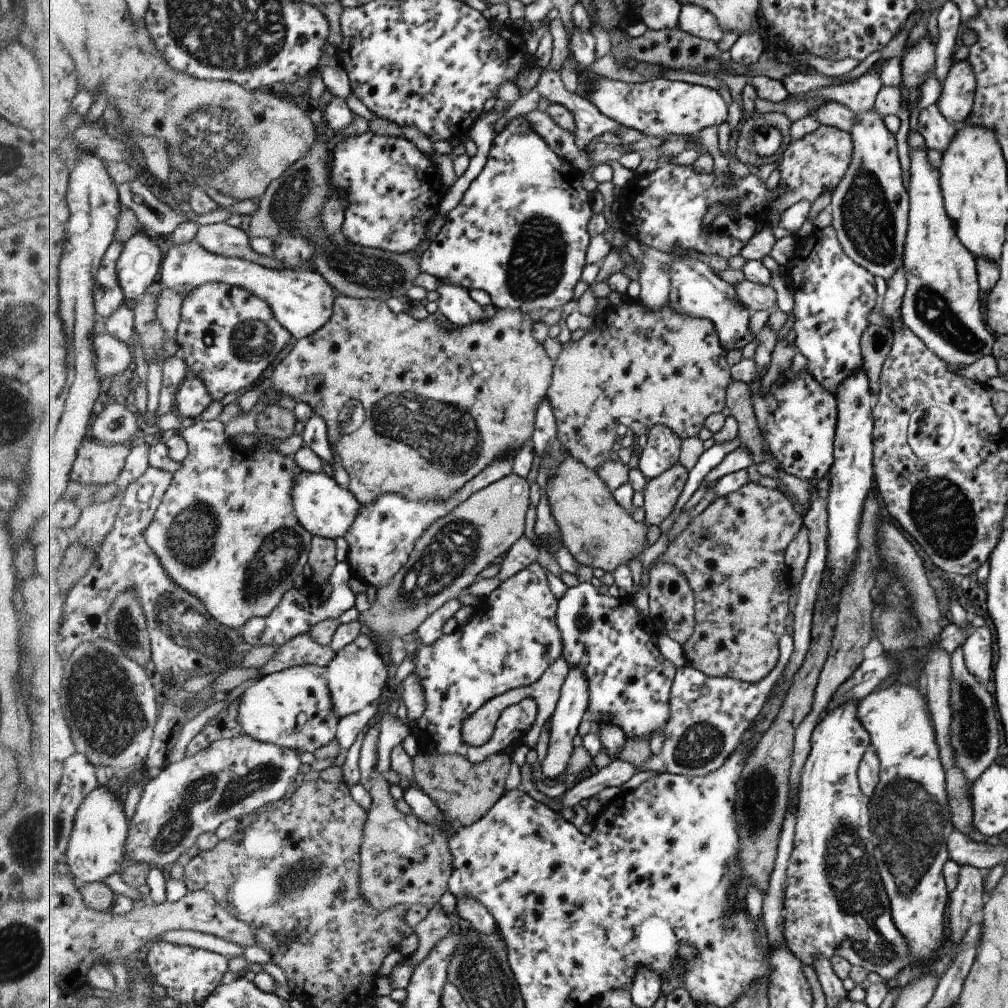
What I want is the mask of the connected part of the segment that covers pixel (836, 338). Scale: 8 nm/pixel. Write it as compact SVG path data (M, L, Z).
M828 225L823 229L815 228L807 243L799 245L797 255L789 265L786 280L796 296L796 325L792 336L796 338L799 349L807 357L807 369L811 375L829 390L829 393L834 394L844 380L854 376L863 366L860 337L870 324L868 314L872 310L876 311L879 303L879 295L874 289L874 275L847 255L839 241L838 231Z

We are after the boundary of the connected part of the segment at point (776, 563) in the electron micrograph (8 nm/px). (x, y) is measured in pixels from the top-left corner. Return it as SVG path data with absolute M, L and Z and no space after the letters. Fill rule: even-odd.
M762 483L744 485L740 490L727 494L725 497L718 497L710 506L688 524L688 527L680 536L675 539L665 554L660 557L663 561L668 561L679 566L684 574L687 574L691 585L694 587L697 596L697 617L698 626L694 636L684 645L687 658L691 666L705 672L711 677L732 677L738 680L757 683L763 681L779 665L782 653L783 636L791 631L790 614L794 612L791 607L791 597L793 596L794 570L790 567L787 558L787 550L790 548L805 526L805 517L798 514L794 502L779 489L764 486Z

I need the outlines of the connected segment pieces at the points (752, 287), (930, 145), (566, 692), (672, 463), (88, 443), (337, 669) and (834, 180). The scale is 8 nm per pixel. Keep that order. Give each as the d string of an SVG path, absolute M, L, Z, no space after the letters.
M746 279L736 286L741 301L753 314L778 308L778 290L772 284L762 284Z
M936 103L918 113L916 132L925 140L927 149L939 150L942 154L954 136L956 127L940 112Z
M582 668L573 669L563 688L563 695L559 702L556 714L550 722L550 740L545 759L541 763L542 773L552 780L560 778L570 768L574 756L574 740L578 738L580 724L589 718L591 690L586 673Z
M665 424L648 431L648 442L640 458L639 468L655 479L680 464L684 439Z
M96 438L87 439L80 449L72 478L89 485L115 485L126 468L130 452L131 444L111 445Z
M368 634L360 635L358 640L341 651L328 668L329 682L335 698L335 711L341 718L360 712L373 702L387 699L384 690L388 686L390 668L382 654L378 652L376 642Z
M820 125L813 132L792 142L778 163L782 176L780 186L786 190L779 201L775 202L771 226L777 227L780 224L780 216L796 203L808 201L812 204L824 192L834 193L851 166L852 158L854 158L854 140L851 134L836 127Z

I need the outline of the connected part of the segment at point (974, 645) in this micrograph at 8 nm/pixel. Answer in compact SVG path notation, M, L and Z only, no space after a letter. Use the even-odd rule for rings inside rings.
M985 626L976 628L961 646L966 668L983 686L989 682L992 670L994 670L992 644L994 644L992 630Z

